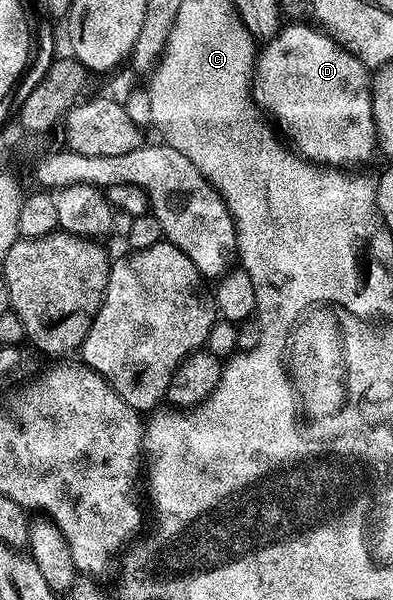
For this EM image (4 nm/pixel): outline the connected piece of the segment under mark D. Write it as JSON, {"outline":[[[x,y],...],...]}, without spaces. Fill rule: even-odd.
{"outline":[[[303,21],[292,22],[284,26],[277,38],[265,44],[255,60],[253,94],[255,102],[274,120],[278,130],[293,144],[294,150],[312,163],[351,165],[347,163],[359,163],[376,154],[368,68],[356,55],[350,55],[330,35],[314,25]]]}

